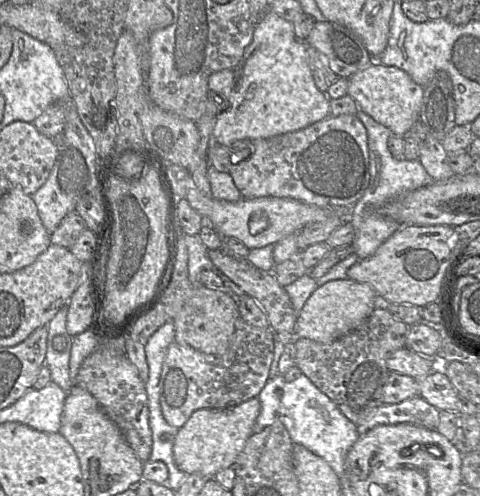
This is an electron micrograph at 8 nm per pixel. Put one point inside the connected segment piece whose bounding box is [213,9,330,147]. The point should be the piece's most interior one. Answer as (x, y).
(274, 92)

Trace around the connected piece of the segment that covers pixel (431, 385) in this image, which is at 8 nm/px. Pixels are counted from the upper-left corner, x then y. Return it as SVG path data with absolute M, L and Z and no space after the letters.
M433 371L419 384L420 397L439 411L446 410L460 414L460 396L448 377L441 371Z

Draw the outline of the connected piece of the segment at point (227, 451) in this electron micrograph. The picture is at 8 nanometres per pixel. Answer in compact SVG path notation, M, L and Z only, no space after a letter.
M258 397L226 409L199 409L194 411L174 438L173 458L177 467L188 474L199 473L214 478L220 470L233 467L242 453L260 413Z

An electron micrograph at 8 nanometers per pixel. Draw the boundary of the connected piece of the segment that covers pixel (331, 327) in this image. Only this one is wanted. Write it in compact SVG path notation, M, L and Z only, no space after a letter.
M350 278L331 280L318 287L297 316L295 336L330 344L361 327L375 310L376 291L367 283Z

